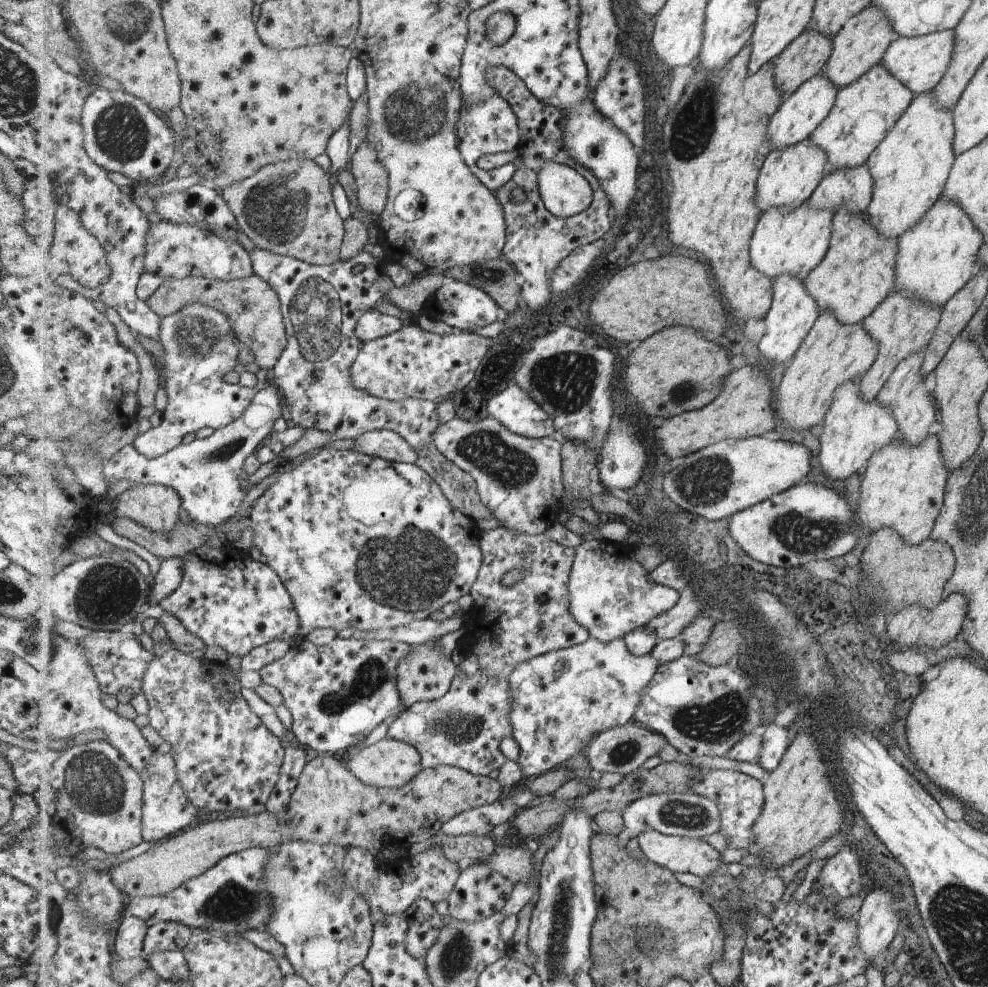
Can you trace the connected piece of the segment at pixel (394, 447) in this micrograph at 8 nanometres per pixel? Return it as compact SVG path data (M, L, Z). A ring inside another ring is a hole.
M387 429L369 431L362 434L355 440L354 449L352 450L363 452L363 454L369 454L369 456L375 456L375 458L385 458L387 462L415 464L415 461L419 460L417 450L415 450L415 448L411 448L411 444L409 444L403 436L398 432Z

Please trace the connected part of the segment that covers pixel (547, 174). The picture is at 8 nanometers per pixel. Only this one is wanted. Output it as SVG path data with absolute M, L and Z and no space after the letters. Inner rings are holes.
M547 160L537 176L543 202L553 216L572 217L591 206L592 186L571 166Z

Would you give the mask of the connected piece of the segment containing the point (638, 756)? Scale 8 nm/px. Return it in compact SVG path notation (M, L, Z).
M631 720L629 723L606 730L597 734L587 748L590 766L600 772L611 772L611 774L634 773L642 768L643 764L652 756L659 754L659 751L670 744L667 736L661 732L655 732L651 728Z

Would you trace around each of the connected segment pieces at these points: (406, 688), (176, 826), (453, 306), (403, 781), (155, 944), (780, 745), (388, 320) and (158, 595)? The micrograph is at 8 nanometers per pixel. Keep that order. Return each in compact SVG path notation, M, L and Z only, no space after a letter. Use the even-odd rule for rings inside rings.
M438 640L426 645L412 647L412 652L402 661L398 669L398 684L402 700L407 707L420 701L435 701L443 698L452 688L455 681L455 668L453 659L447 657L438 646Z
M154 752L149 767L141 772L141 776L145 782L145 804L142 817L142 836L146 842L159 842L163 838L177 835L179 832L184 832L185 828L189 828L193 824L193 820L198 819L198 809L189 801L182 785L178 782L178 773L174 757L167 753L158 755Z
M446 279L445 284L434 294L435 304L441 311L441 321L446 322L454 329L461 331L475 332L478 328L489 326L499 316L497 302L483 290L473 284L451 279Z
M389 738L374 746L361 748L347 766L365 785L380 788L405 787L424 770L422 754L414 745Z
M162 921L149 928L145 938L144 954L147 960L153 954L168 951L183 951L192 938L193 930L182 923Z
M775 724L767 726L760 733L763 736L760 766L771 773L781 766L781 762L783 762L792 743L789 742L787 728L779 728Z
M378 309L366 312L359 320L356 333L359 340L362 340L363 344L367 341L377 340L378 338L399 332L403 327L403 322L396 316L383 314Z
M169 557L161 560L159 572L151 579L151 600L149 604L157 604L167 596L174 594L184 580L185 566L182 557Z

